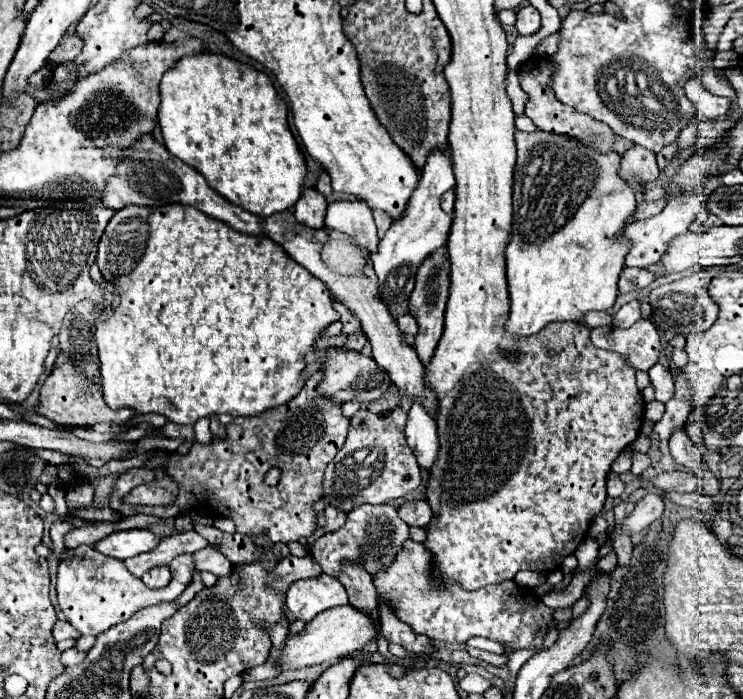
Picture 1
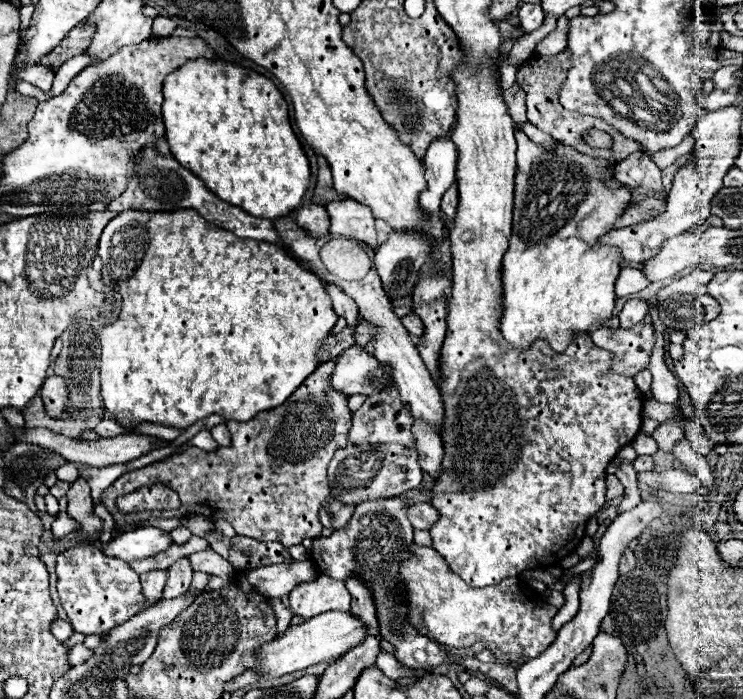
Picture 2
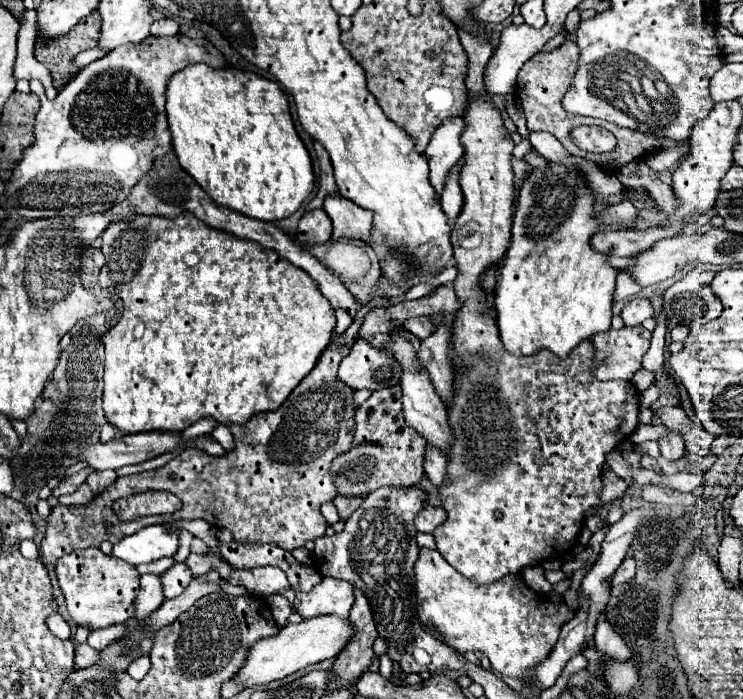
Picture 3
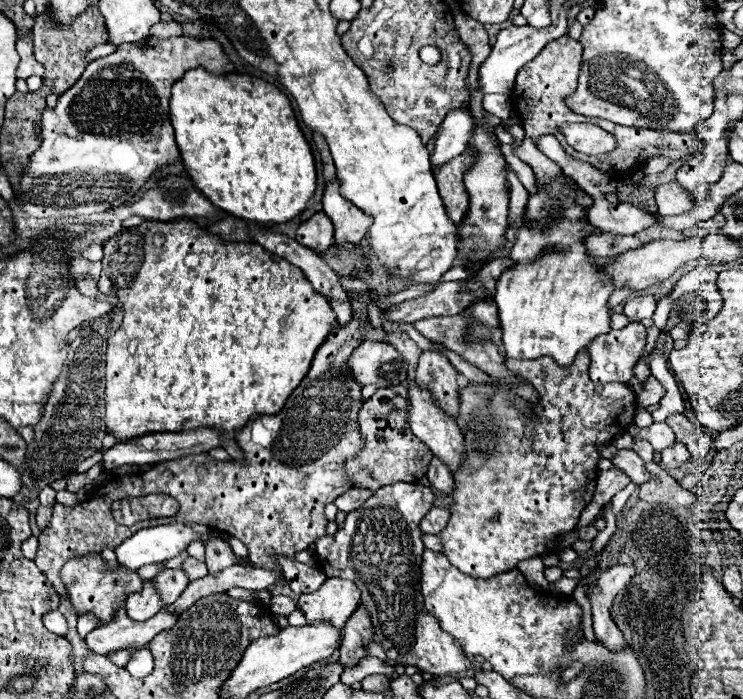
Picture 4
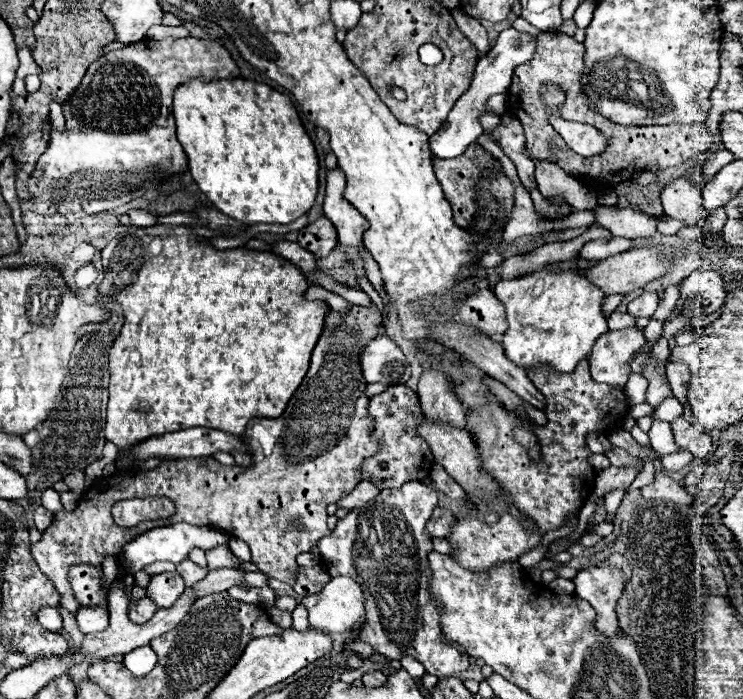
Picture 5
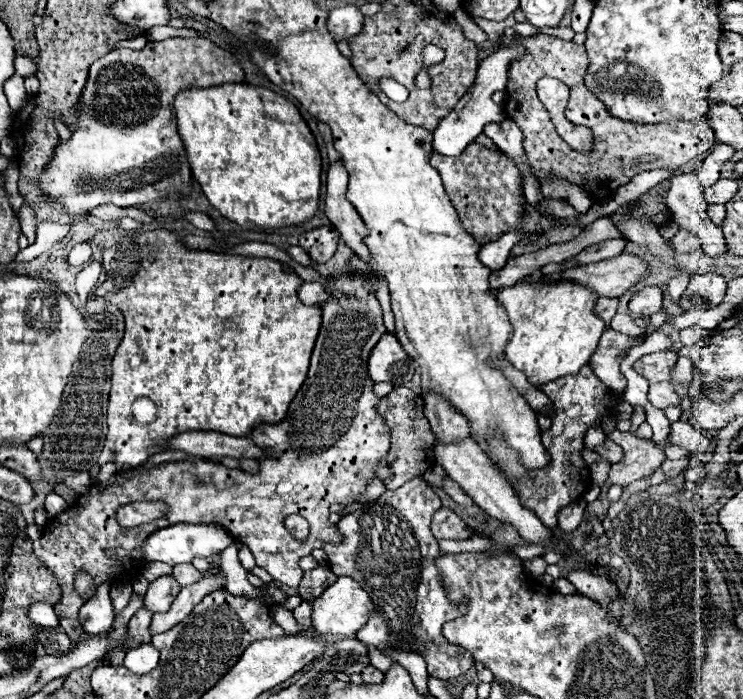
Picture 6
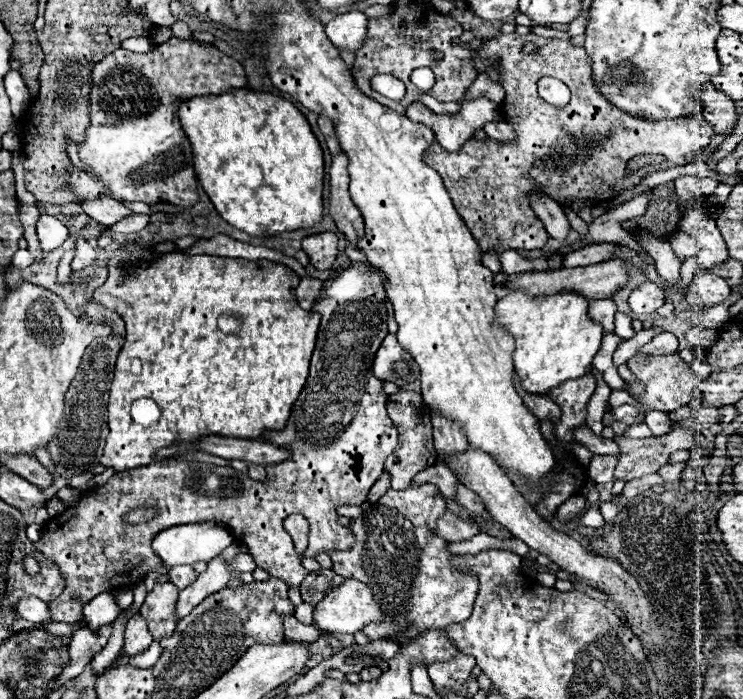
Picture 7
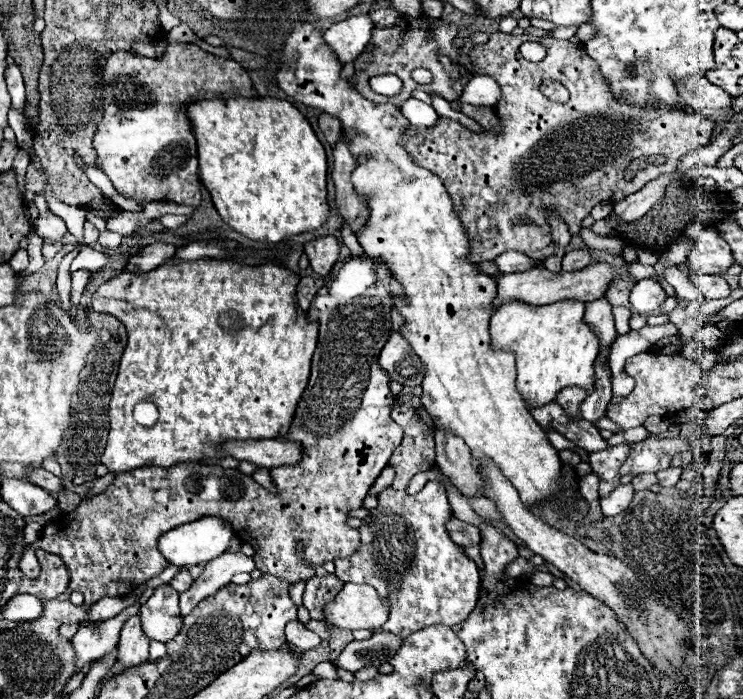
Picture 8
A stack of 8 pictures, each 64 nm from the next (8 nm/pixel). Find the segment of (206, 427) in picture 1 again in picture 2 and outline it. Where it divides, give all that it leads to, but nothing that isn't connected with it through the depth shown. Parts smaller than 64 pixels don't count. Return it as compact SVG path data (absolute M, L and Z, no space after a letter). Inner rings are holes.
M203 429L195 435L187 447L196 446L206 451L215 451L218 448L217 442L212 438L210 431Z

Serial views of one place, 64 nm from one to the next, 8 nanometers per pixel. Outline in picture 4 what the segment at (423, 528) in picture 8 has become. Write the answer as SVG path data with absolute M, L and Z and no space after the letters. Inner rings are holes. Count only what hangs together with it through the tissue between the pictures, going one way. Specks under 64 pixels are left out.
M404 482L404 484L382 486L380 490L374 492L372 498L368 498L362 504L362 508L346 516L342 530L338 530L334 536L324 536L316 540L316 556L318 556L318 564L322 566L328 578L340 576L352 580L358 586L358 590L362 592L362 602L372 618L372 626L374 626L372 640L384 646L388 660L394 660L396 664L402 666L416 666L420 672L430 672L434 676L446 676L446 674L470 670L472 664L466 658L466 654L460 650L460 646L452 642L452 636L440 630L436 618L422 610L424 598L420 594L420 562L422 562L424 544L418 524L424 518L424 514L432 508L432 502L434 502L432 490L422 484Z

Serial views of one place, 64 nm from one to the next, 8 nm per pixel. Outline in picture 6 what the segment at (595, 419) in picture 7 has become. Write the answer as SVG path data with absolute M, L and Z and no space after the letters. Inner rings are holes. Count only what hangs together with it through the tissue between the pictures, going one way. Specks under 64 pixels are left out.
M596 426L596 430L588 430L588 434L584 436L584 440L586 440L586 448L588 448L588 450L594 450L596 446L604 444L606 434L600 430L600 426Z

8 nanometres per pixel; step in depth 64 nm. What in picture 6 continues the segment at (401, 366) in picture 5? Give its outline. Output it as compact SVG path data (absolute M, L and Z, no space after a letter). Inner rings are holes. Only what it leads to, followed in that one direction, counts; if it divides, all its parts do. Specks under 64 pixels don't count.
M384 334L368 358L368 376L372 382L390 382L404 386L414 376L414 364L398 344L396 336Z

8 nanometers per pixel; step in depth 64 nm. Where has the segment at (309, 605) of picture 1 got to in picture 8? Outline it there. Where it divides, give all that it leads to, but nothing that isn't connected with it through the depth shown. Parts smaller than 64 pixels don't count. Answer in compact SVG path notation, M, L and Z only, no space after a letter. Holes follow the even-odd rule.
M348 582L344 584L344 588L334 596L332 602L328 602L324 606L324 620L336 628L342 630L370 630L376 626L382 626L388 618L388 602L382 600L376 590L372 590L372 586L368 584L354 584Z

